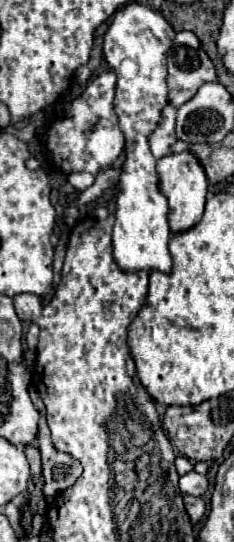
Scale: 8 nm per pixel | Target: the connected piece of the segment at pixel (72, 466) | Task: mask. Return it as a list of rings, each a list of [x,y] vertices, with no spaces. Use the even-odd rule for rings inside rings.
[[[34,387],[30,389],[30,397],[32,397],[34,407],[40,411],[40,425],[38,425],[36,439],[38,439],[38,449],[42,453],[42,475],[44,475],[42,493],[44,493],[44,499],[50,503],[64,489],[76,483],[76,479],[82,475],[82,465],[70,455],[56,451],[50,439],[50,429],[46,425],[46,409],[44,409],[42,397],[38,395]]]

